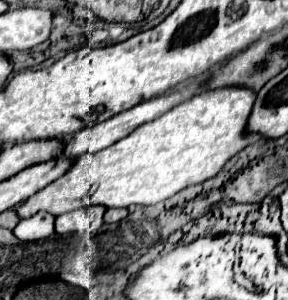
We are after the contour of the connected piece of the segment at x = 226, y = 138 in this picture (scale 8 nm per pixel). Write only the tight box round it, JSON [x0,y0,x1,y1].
[17,85,257,233]

